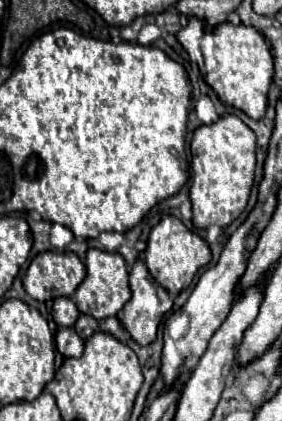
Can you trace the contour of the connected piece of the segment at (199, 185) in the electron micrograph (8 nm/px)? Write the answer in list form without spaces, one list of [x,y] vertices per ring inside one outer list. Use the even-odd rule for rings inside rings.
[[[223,115],[211,125],[201,125],[195,129],[190,143],[191,150],[191,187],[189,199],[192,204],[192,222],[197,229],[207,229],[211,225],[227,227],[233,223],[243,209],[247,207],[249,193],[253,187],[256,169],[256,136],[239,117],[235,115]]]

